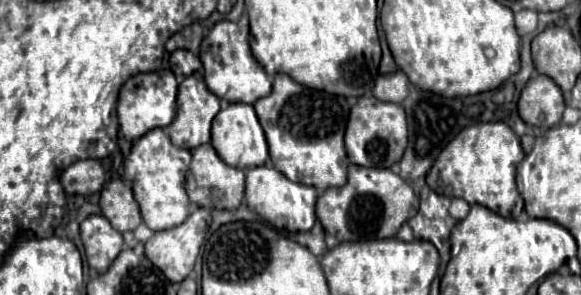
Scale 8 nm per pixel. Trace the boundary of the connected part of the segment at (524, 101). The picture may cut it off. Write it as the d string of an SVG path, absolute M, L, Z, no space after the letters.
M547 75L533 77L519 97L519 115L521 119L539 129L549 129L561 121L565 103L561 89Z

